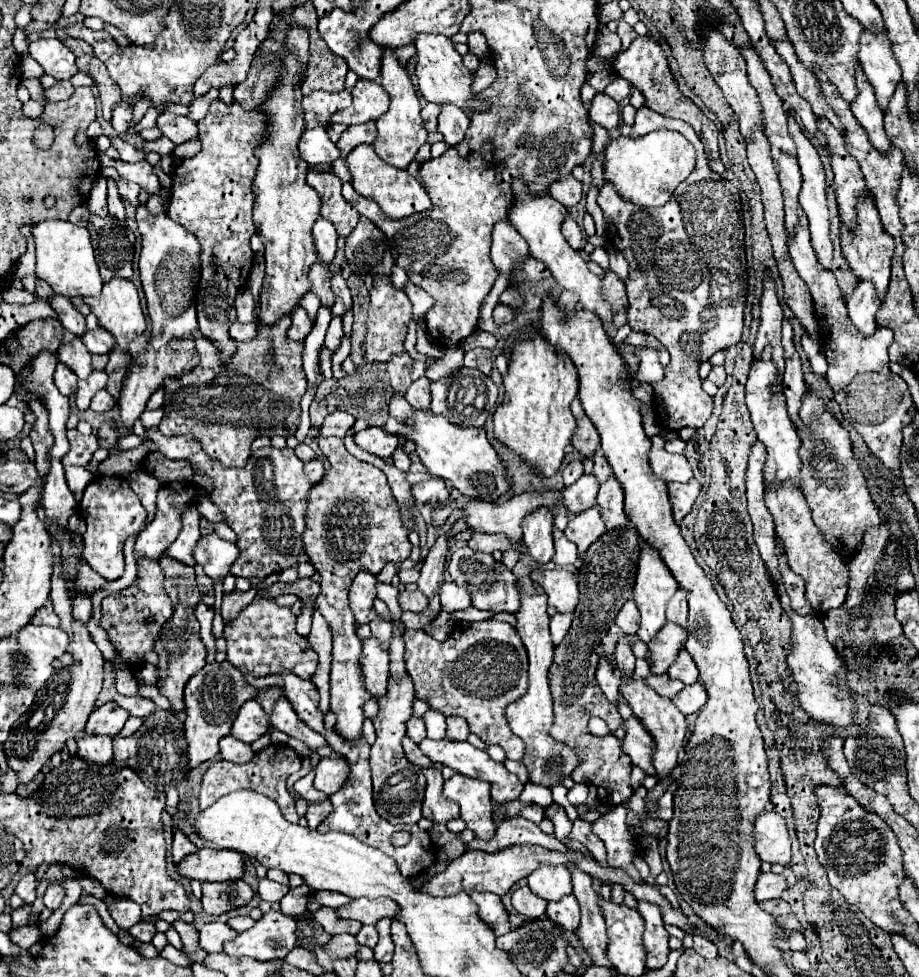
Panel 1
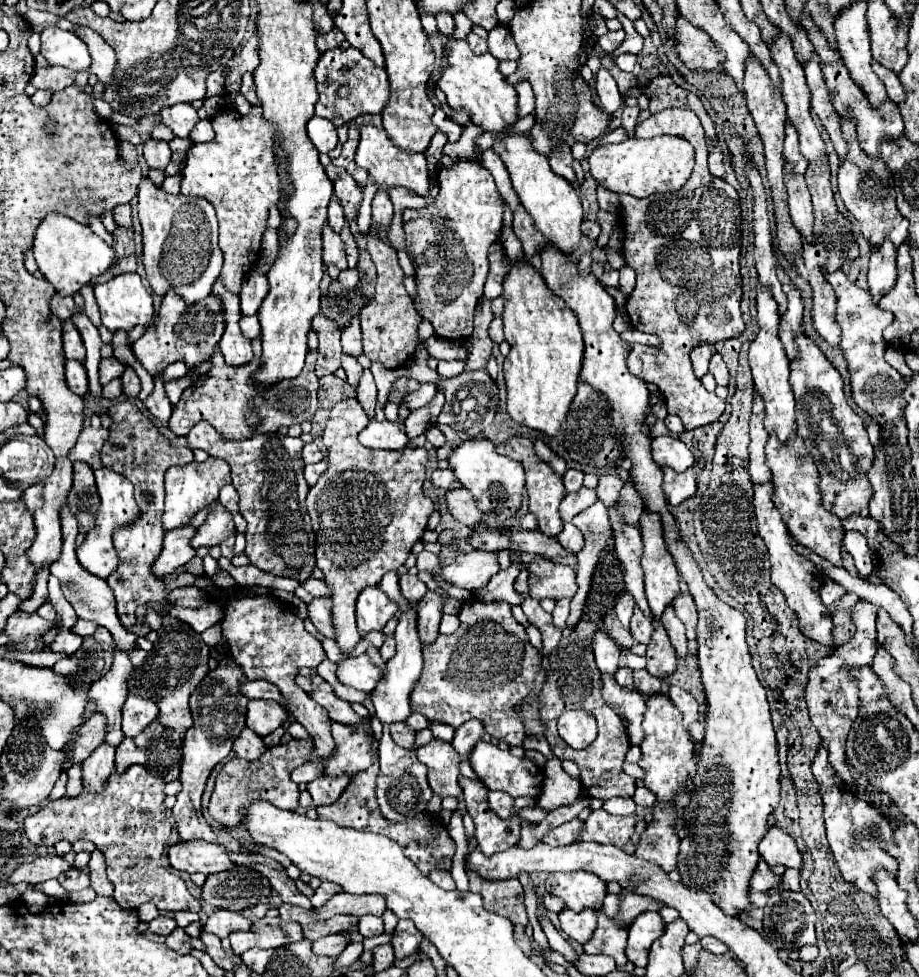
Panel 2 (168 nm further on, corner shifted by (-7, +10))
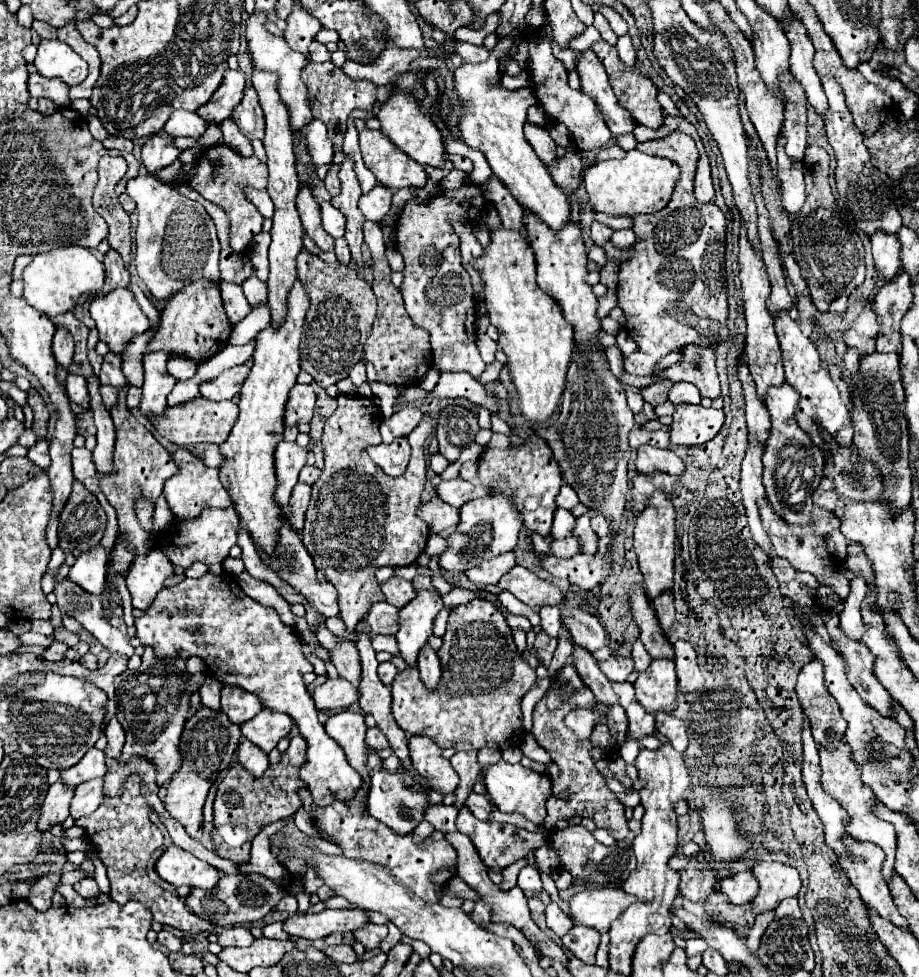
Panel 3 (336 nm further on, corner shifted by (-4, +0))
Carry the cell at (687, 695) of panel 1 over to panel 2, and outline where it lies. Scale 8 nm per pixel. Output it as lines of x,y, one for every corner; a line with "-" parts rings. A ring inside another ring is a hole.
670,686
668,698
680,708
680,712
684,716
684,726
690,726
692,722
698,720
698,702
690,692
682,690
680,686

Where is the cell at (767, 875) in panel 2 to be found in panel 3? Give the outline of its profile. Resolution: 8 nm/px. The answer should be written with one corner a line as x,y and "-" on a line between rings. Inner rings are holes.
751,870
737,872
735,876
721,880
721,892
727,894
733,904
749,904
759,892
759,882

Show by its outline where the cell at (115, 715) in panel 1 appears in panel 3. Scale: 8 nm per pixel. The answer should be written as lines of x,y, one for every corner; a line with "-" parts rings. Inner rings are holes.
57,780
49,786
47,796
41,806
39,830
49,830
53,824
61,824
69,816
69,804
75,788
67,788
63,780

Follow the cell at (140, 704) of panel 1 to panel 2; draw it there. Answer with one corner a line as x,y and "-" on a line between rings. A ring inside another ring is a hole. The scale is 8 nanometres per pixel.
128,696
122,706
122,732
124,736
138,736
158,714
154,702
142,700
140,696

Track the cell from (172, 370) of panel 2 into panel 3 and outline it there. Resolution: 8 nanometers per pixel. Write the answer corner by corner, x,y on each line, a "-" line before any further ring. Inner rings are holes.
169,358
167,372
175,380
187,380
195,374
195,370
197,370
197,364
191,364
191,360
187,360
187,358

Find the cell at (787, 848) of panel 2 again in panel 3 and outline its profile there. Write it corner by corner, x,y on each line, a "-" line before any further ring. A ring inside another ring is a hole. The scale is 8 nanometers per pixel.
757,862
753,874
759,880
759,894
751,902
755,914
773,910
783,898
795,896
801,888
799,872
783,862

